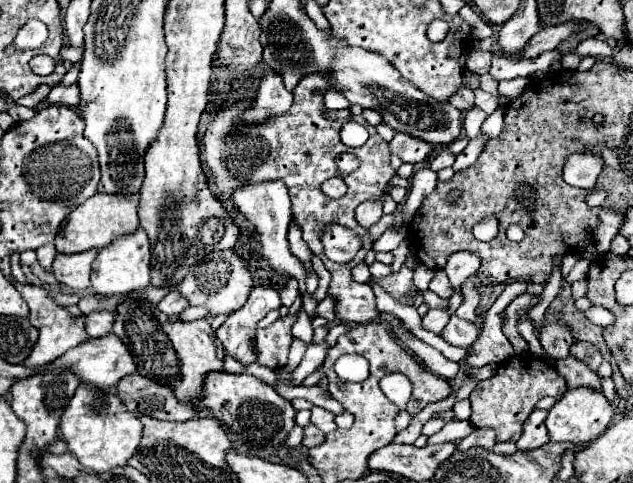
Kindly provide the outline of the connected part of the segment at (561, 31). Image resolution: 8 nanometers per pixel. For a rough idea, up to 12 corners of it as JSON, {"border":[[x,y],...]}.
{"border":[[580,22],[542,28],[518,58],[530,60],[576,32]]}

